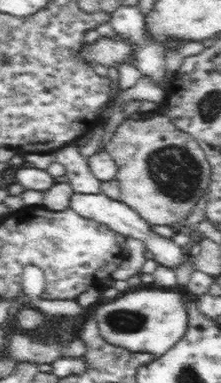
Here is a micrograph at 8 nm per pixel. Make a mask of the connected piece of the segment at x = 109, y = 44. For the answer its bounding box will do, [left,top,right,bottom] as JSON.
[79,33,137,68]

